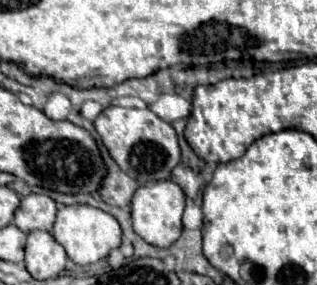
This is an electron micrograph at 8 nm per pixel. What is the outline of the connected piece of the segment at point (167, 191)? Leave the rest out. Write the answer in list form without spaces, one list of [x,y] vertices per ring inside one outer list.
[[[160,180],[152,188],[138,188],[132,198],[132,222],[134,232],[156,248],[172,246],[182,234],[182,212],[186,206],[186,196],[182,188],[170,180]]]

